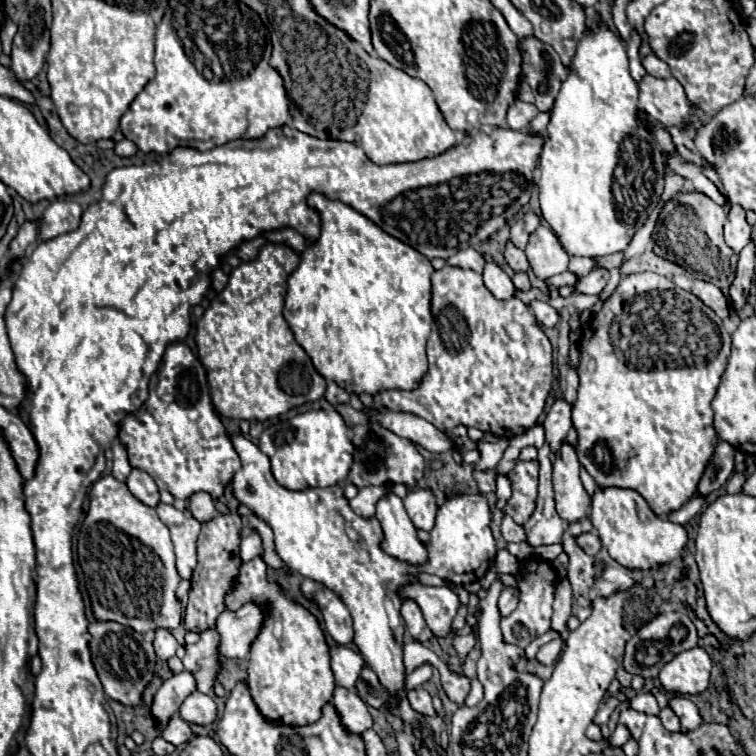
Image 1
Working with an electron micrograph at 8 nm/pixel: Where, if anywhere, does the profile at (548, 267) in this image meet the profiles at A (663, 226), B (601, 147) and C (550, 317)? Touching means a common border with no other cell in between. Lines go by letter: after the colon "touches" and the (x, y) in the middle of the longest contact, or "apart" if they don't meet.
A: apart
B: touches (558, 239)
C: apart

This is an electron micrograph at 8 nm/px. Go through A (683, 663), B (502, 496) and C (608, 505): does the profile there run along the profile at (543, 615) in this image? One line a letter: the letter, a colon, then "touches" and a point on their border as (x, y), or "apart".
A: apart
B: apart
C: apart

